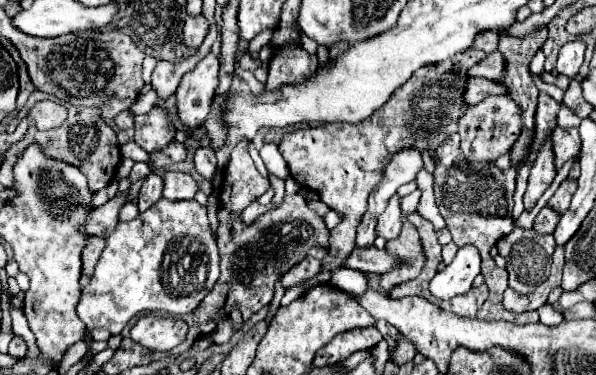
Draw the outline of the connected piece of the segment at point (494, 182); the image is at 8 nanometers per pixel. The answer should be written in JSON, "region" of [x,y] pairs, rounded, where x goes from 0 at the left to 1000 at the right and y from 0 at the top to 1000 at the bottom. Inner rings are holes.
{"region":[[[758,357],[752,373],[745,373],[745,384],[732,395],[728,416],[732,416],[732,437],[728,437],[732,544],[738,549],[738,571],[745,576],[752,613],[758,619],[762,651],[768,656],[795,651],[809,683],[809,731],[815,741],[815,763],[822,768],[822,789],[812,805],[812,816],[802,827],[802,848],[846,853],[846,859],[862,859],[862,864],[903,859],[903,837],[859,837],[842,821],[842,784],[852,768],[852,731],[832,704],[826,704],[826,683],[822,683],[822,661],[839,635],[852,629],[852,619],[859,619],[859,603],[862,603],[859,523],[862,523],[866,459],[859,459],[859,448],[842,459],[829,437],[782,432],[768,395],[768,357]],[[745,512],[748,512],[748,544],[745,544]]]}

